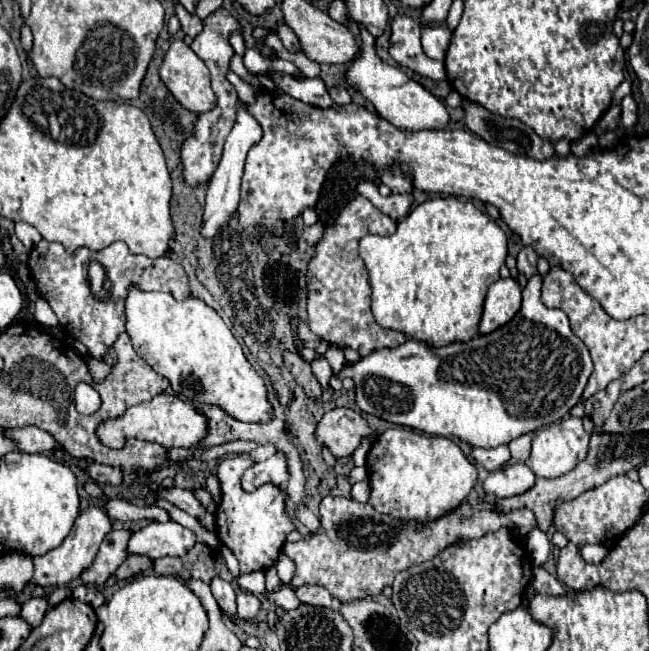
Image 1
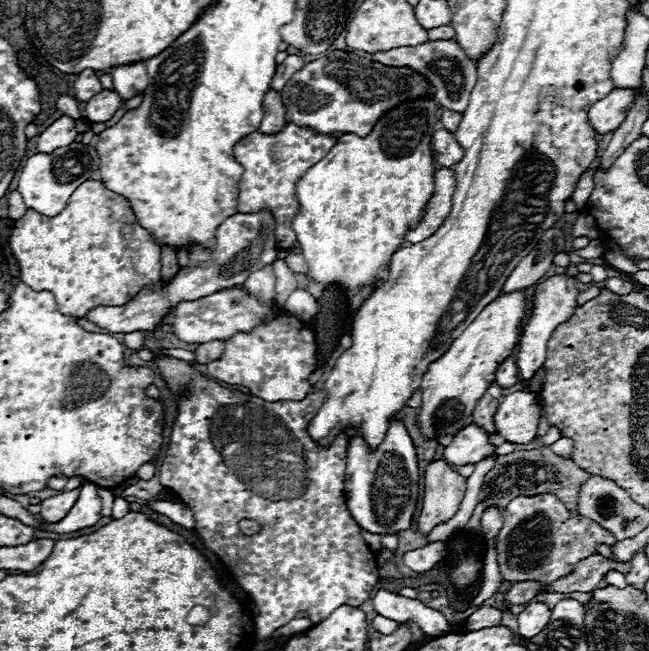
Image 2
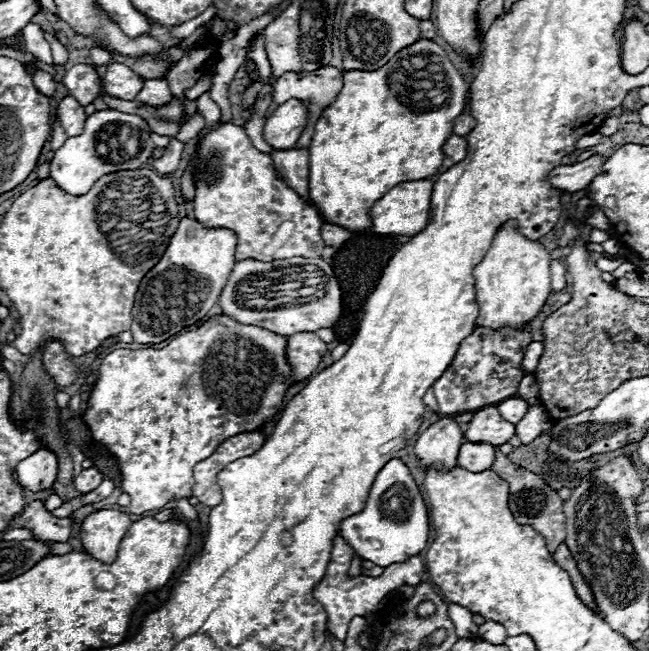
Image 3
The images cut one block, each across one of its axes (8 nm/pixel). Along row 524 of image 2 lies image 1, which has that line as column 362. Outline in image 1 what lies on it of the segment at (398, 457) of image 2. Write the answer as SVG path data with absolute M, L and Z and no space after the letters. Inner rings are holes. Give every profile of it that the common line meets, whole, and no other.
M536 274L522 290L522 306L516 316L490 334L478 334L468 342L452 342L438 348L426 342L406 340L398 348L376 350L356 364L346 364L340 370L340 378L352 378L356 382L358 406L386 422L434 436L456 436L480 448L508 444L522 434L564 418L568 410L580 402L582 390L592 374L588 348L570 330L568 316L562 310L552 310L542 304L540 290L542 278Z

